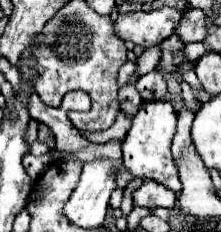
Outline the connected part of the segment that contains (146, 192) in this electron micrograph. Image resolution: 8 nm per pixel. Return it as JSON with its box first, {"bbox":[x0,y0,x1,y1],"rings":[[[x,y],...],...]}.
{"bbox":[133,181,175,209],"rings":[[[145,181],[137,191],[133,191],[133,203],[139,207],[165,207],[165,209],[173,209],[175,207],[175,191],[167,189],[161,183],[153,183],[153,181]]]}

